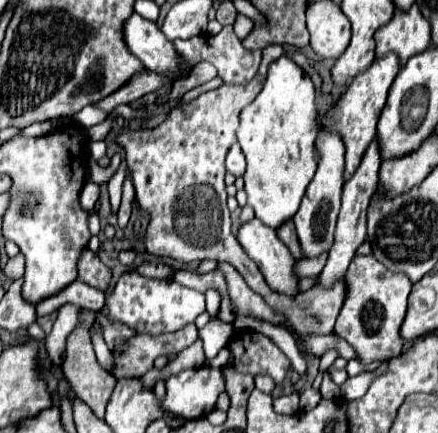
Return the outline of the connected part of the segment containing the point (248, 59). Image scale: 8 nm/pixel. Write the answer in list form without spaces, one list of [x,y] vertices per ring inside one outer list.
[[[227,25],[223,27],[223,31],[219,35],[197,35],[197,37],[191,37],[187,41],[181,41],[181,39],[175,39],[173,41],[179,55],[183,57],[183,69],[187,67],[192,67],[199,61],[209,61],[217,67],[219,71],[219,77],[225,81],[225,83],[249,83],[257,69],[259,69],[259,63],[261,63],[261,49],[257,51],[247,51],[241,41],[237,39],[237,35],[233,33],[233,27]]]

